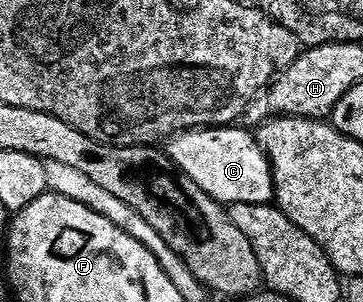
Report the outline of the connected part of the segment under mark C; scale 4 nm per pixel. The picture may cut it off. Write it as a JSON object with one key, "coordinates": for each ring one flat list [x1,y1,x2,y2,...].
{"coordinates":[[235,125,223,128,205,128,202,130,185,130,167,143,166,154,171,165,179,173,185,174,194,184,210,195,215,202,231,208,234,204,258,204,267,206,276,197,276,181,272,178,272,164,268,153,260,147,257,135,248,130,236,130]]}

